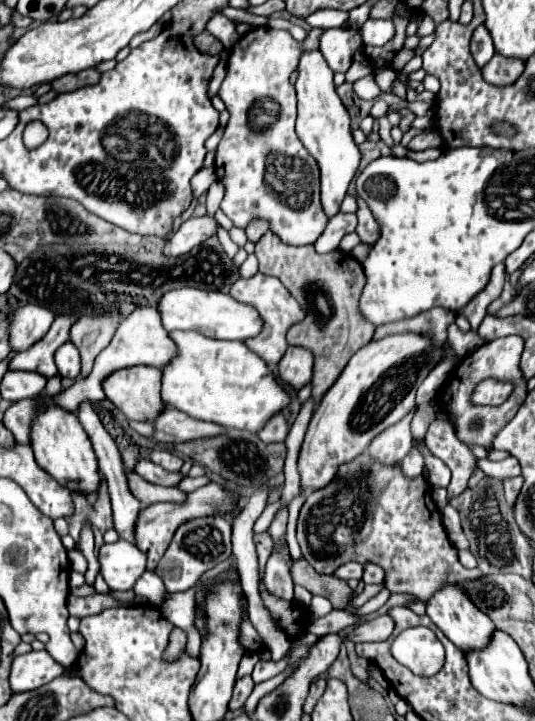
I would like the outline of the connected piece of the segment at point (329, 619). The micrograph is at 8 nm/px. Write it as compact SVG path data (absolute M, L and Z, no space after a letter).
M332 610L330 615L324 615L320 619L310 621L310 633L324 637L326 633L338 633L348 625L354 625L358 621L356 615L348 614L343 610Z

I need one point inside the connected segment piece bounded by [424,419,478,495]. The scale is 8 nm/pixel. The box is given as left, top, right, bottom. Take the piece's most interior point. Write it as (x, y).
(441, 440)

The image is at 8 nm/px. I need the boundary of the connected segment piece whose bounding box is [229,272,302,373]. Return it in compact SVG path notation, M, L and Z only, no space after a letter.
M256 273L249 279L238 279L230 288L230 295L242 303L250 303L252 307L256 307L262 315L262 319L266 319L266 327L262 329L262 335L248 339L246 345L256 351L266 363L271 367L273 373L277 372L276 369L288 343L286 343L286 331L290 325L294 325L294 321L298 321L302 317L302 309L298 307L298 301L294 299L289 291L284 287L278 278L264 275L264 273Z

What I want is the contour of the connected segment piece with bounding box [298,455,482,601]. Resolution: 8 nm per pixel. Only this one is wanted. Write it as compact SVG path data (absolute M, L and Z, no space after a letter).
M360 455L360 459L352 459L350 463L340 467L330 487L310 493L306 503L302 505L298 519L298 543L302 547L304 559L318 573L334 573L340 565L348 561L374 561L384 567L386 587L392 593L408 593L422 601L428 601L442 583L466 583L482 577L480 569L466 569L458 561L458 549L450 543L442 523L442 515L432 497L428 501L428 489L430 485L422 475L418 479L402 479L400 467L382 467L374 463L370 455Z

